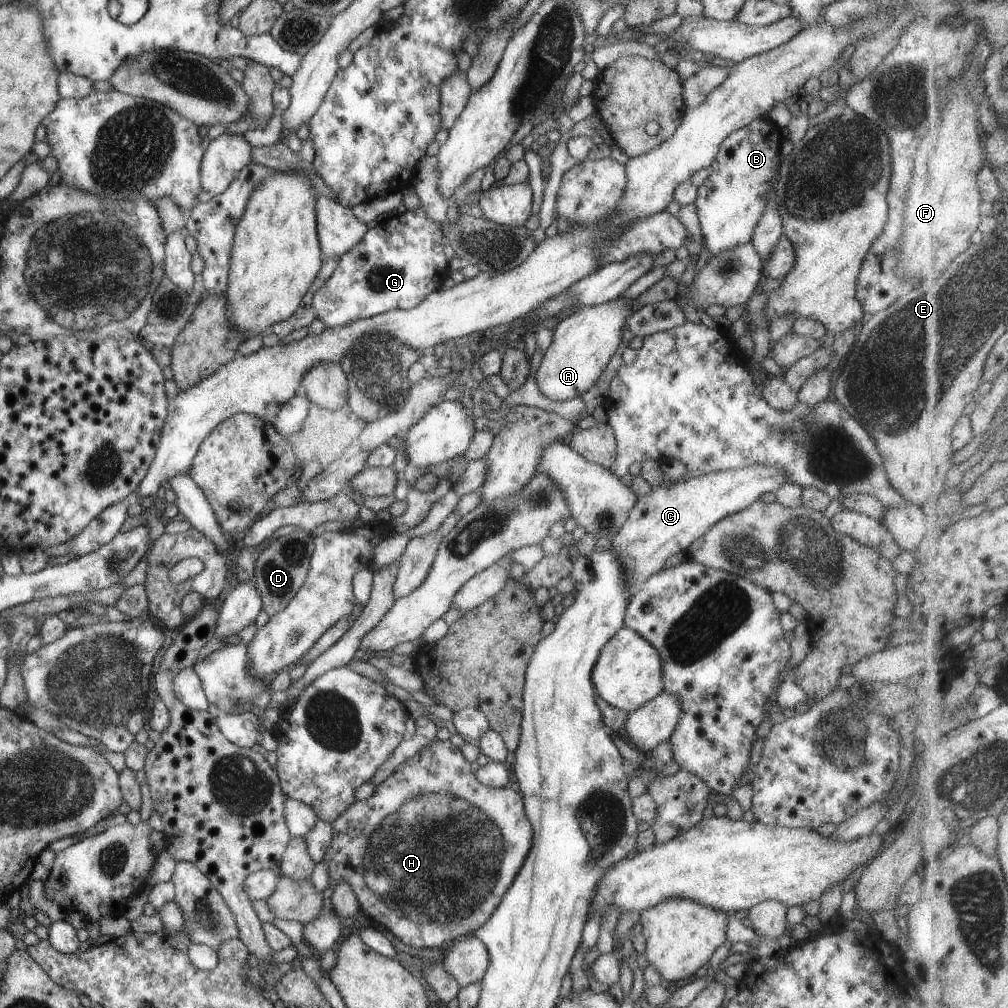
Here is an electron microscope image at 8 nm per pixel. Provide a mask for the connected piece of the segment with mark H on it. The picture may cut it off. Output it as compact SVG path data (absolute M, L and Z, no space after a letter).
M435 738L429 744L425 744L413 757L408 758L403 764L399 764L381 784L375 786L373 794L364 800L355 800L351 806L347 806L340 816L333 822L329 822L332 834L321 862L327 868L329 875L329 887L333 888L339 880L345 880L353 894L355 894L359 908L373 925L383 925L398 943L407 944L411 948L433 949L447 946L451 942L463 937L466 933L479 928L495 910L495 906L501 902L505 890L513 882L515 874L529 848L531 848L531 824L527 822L523 810L523 797L520 792L506 786L487 788L476 778L475 772L471 772L469 762L463 758L459 747L454 746L449 740Z

